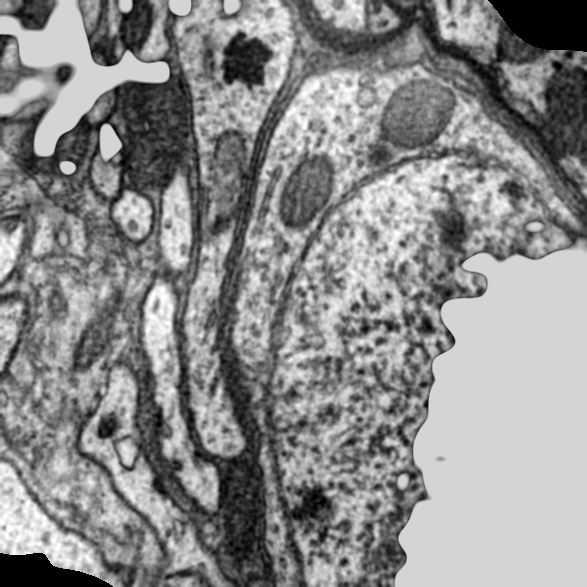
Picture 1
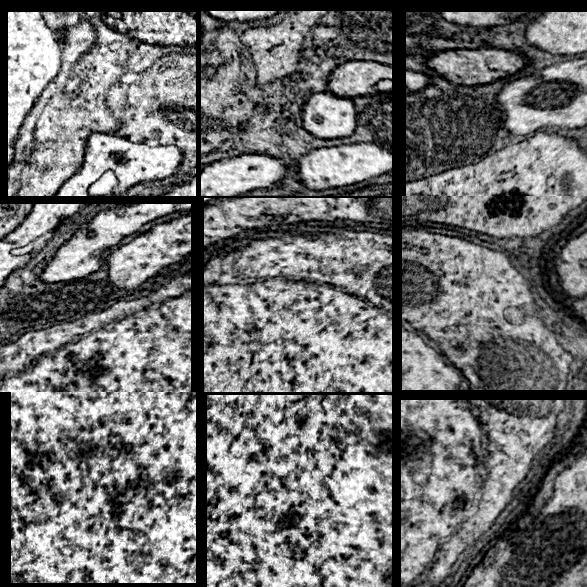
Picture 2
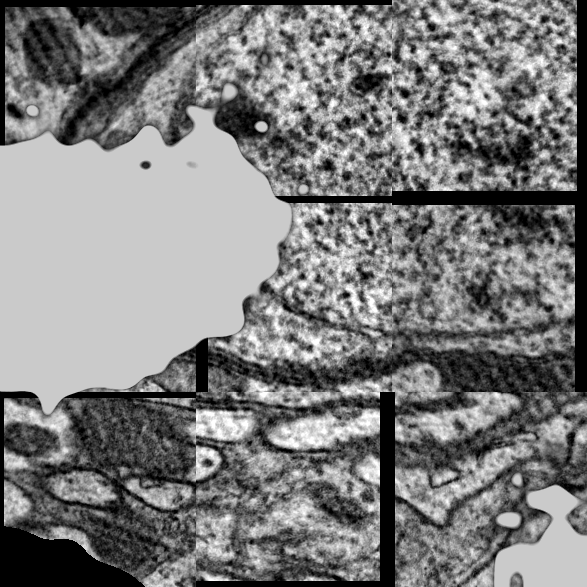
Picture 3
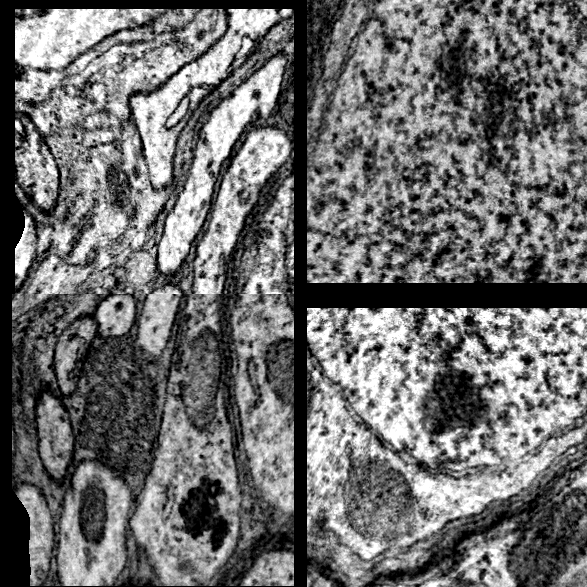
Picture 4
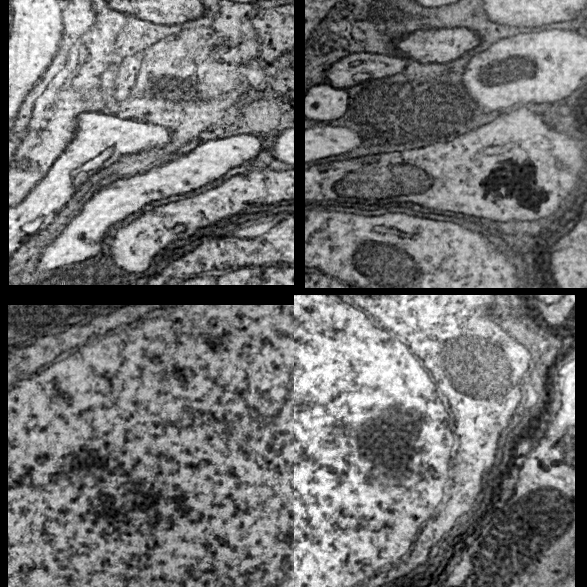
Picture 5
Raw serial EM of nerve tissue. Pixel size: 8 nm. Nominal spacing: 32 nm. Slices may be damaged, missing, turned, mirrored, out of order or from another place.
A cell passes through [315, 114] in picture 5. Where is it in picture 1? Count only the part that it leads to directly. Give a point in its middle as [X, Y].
[133, 212]

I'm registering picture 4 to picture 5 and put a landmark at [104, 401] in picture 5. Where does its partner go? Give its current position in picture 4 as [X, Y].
[395, 85]

